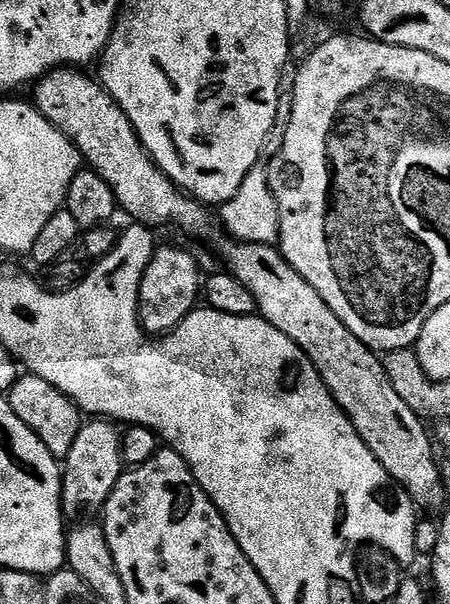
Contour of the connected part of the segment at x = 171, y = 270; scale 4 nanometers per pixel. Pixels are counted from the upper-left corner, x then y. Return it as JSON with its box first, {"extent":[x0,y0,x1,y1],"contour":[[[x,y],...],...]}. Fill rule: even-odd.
{"extent":[141,245,203,336],"contour":[[[158,245],[151,264],[143,272],[141,281],[141,328],[150,336],[164,336],[195,309],[203,294],[203,273],[197,262],[185,250],[177,246]],[[198,298],[198,302],[197,302]]]}

